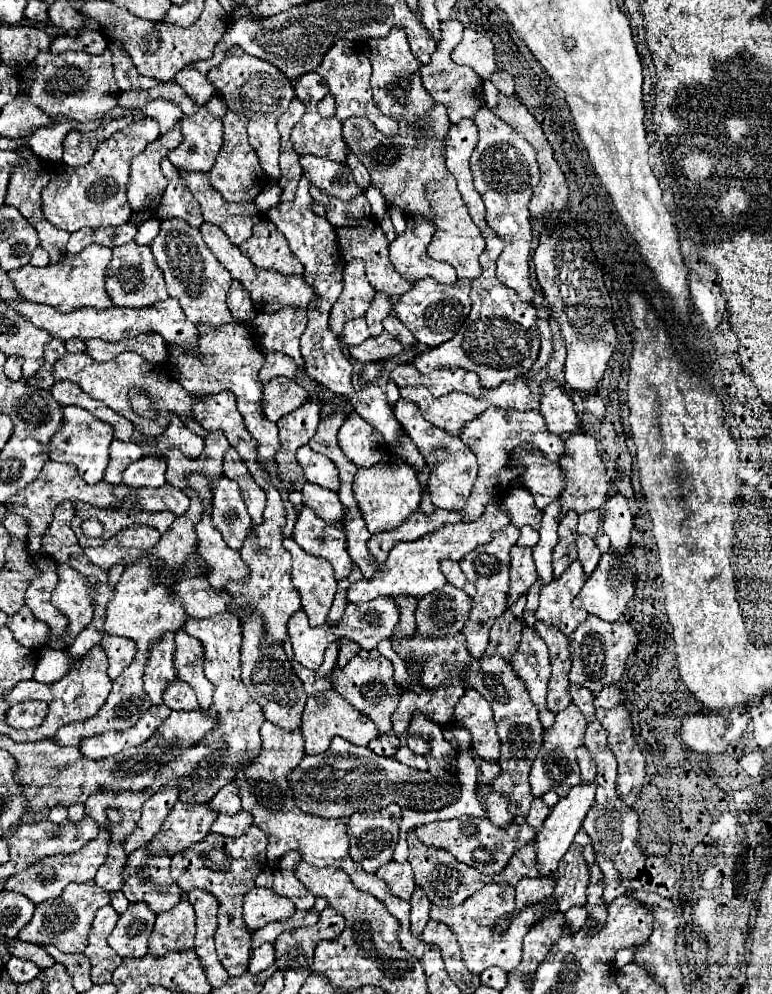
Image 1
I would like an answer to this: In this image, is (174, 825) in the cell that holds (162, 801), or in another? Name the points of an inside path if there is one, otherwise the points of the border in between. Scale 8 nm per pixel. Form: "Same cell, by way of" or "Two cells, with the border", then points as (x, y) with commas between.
Two cells, with the border (147, 847), (168, 818), (176, 801), (179, 800)

